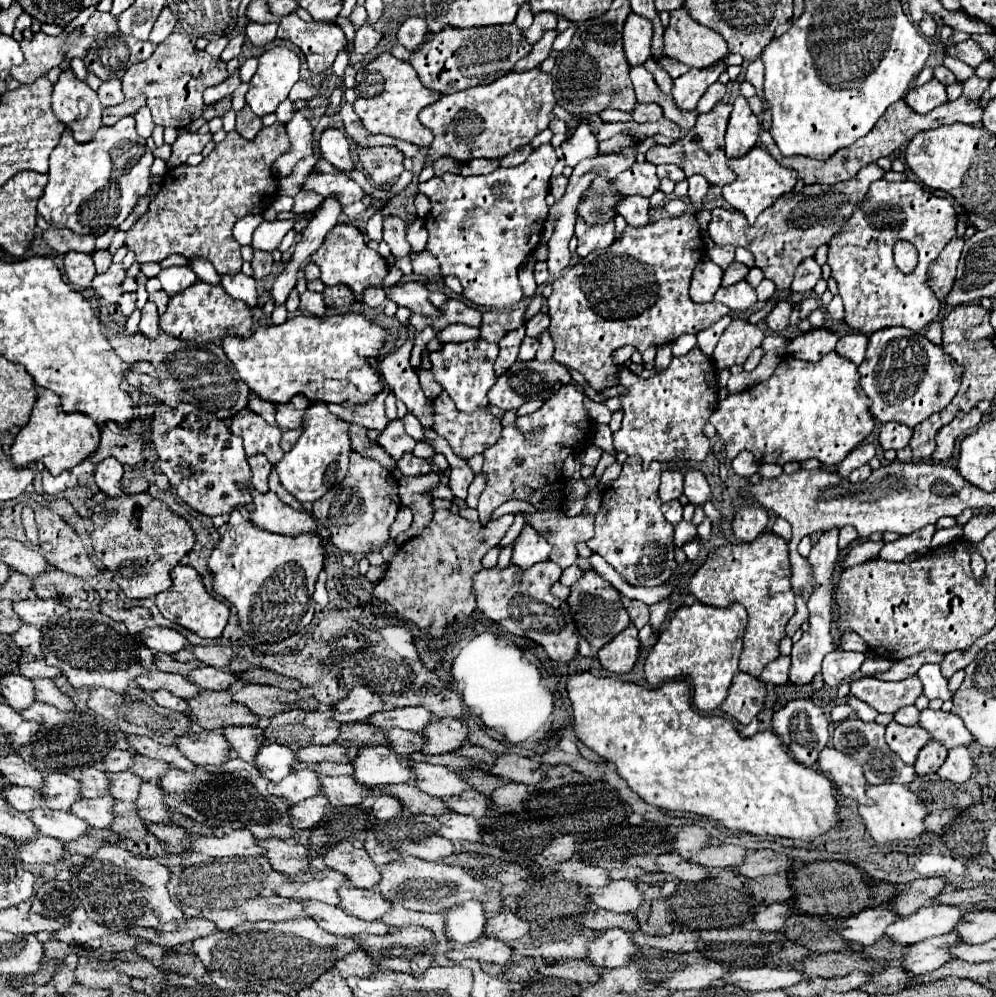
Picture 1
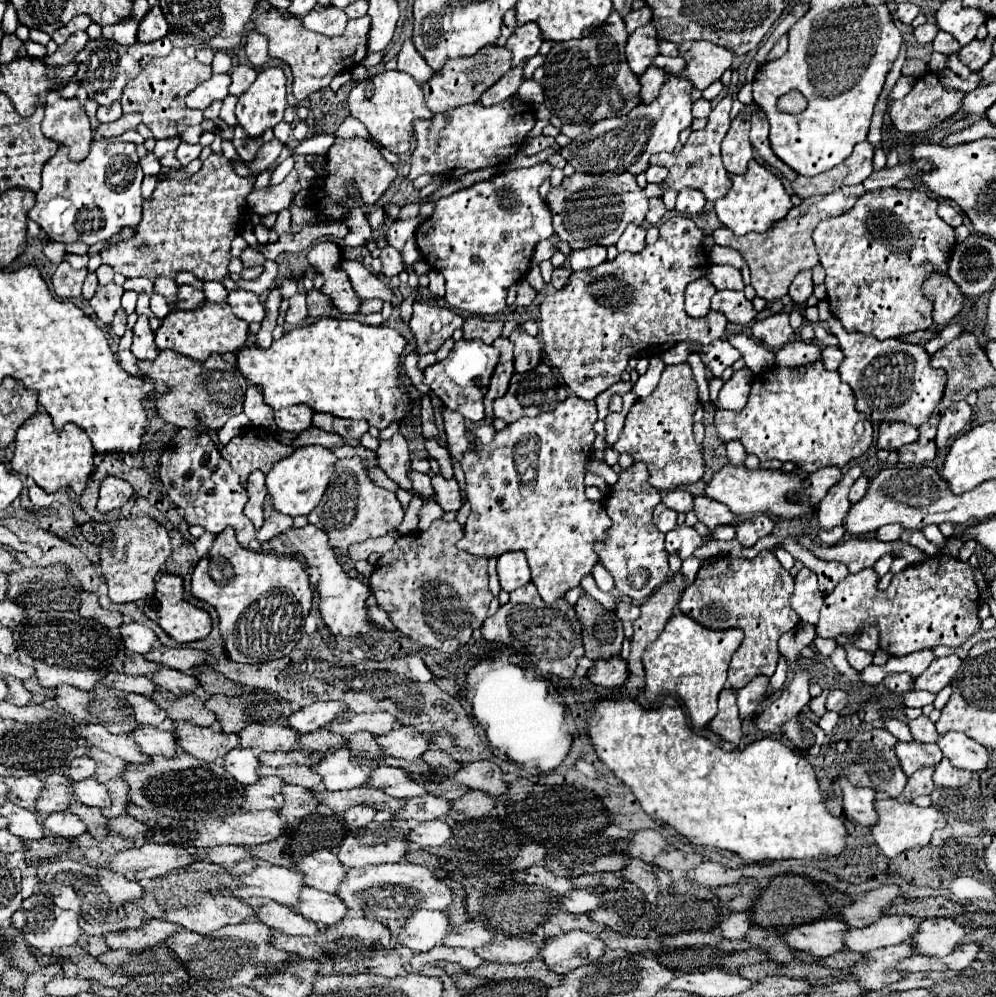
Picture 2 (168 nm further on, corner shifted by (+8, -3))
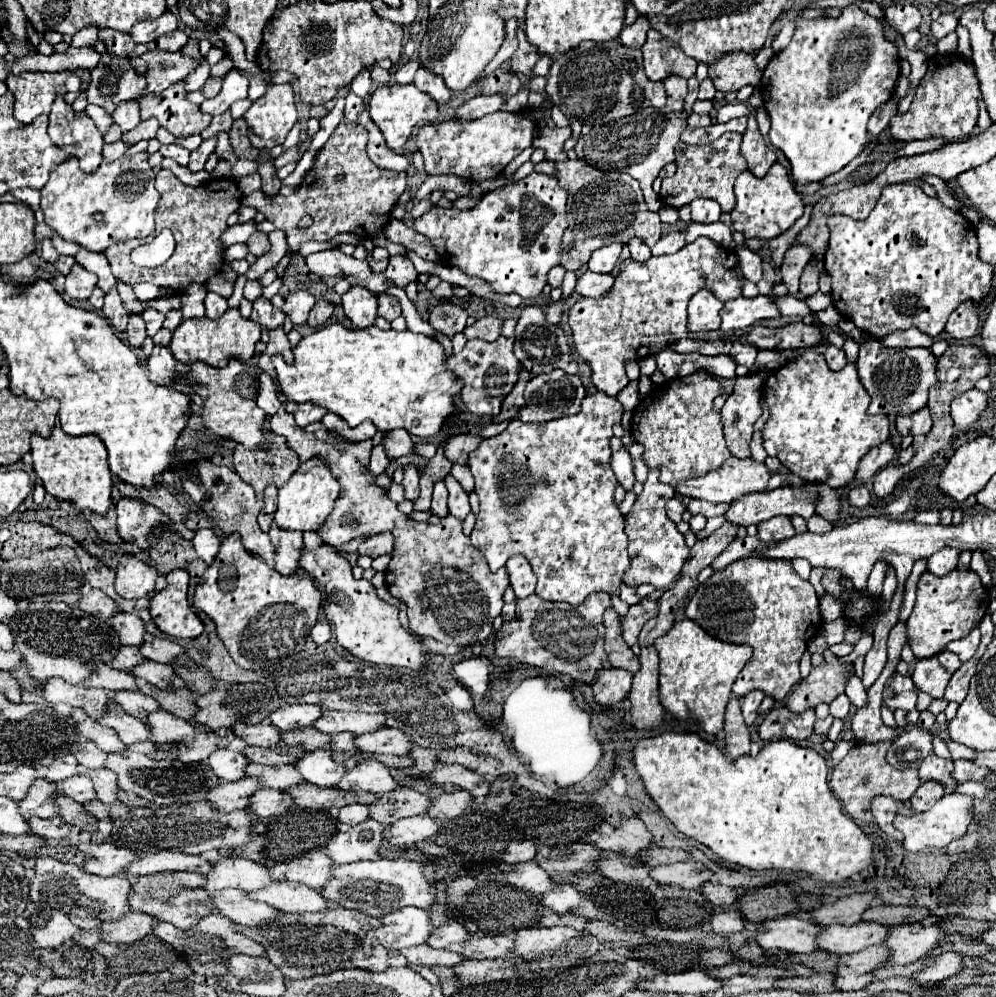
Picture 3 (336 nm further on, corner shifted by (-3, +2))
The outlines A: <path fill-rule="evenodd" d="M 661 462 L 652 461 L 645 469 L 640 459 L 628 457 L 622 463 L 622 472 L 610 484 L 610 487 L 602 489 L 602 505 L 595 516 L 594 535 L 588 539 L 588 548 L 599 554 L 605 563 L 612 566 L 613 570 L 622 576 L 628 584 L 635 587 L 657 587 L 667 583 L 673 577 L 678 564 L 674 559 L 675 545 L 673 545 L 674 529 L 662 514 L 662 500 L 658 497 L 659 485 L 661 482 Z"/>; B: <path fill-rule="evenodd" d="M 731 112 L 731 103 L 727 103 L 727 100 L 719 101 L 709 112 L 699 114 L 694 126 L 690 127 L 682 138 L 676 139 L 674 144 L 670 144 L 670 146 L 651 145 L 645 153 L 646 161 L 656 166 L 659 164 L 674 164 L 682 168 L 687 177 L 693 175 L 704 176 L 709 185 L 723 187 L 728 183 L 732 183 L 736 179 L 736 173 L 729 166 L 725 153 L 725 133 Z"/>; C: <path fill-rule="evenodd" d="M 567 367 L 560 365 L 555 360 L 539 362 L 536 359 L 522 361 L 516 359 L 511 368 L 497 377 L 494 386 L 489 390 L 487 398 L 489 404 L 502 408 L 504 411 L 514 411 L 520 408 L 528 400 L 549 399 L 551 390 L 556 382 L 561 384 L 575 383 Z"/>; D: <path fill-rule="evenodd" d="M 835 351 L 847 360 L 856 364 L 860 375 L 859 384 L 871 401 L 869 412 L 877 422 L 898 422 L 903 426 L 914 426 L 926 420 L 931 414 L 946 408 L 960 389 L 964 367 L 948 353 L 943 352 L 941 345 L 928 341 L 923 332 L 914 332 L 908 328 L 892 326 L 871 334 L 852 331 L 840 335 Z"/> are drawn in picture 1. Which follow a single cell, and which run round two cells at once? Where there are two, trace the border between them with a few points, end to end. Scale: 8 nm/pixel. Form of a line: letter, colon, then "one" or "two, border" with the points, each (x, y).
A: one
B: one
C: one
D: two, border (869, 335), (864, 357), (857, 367)

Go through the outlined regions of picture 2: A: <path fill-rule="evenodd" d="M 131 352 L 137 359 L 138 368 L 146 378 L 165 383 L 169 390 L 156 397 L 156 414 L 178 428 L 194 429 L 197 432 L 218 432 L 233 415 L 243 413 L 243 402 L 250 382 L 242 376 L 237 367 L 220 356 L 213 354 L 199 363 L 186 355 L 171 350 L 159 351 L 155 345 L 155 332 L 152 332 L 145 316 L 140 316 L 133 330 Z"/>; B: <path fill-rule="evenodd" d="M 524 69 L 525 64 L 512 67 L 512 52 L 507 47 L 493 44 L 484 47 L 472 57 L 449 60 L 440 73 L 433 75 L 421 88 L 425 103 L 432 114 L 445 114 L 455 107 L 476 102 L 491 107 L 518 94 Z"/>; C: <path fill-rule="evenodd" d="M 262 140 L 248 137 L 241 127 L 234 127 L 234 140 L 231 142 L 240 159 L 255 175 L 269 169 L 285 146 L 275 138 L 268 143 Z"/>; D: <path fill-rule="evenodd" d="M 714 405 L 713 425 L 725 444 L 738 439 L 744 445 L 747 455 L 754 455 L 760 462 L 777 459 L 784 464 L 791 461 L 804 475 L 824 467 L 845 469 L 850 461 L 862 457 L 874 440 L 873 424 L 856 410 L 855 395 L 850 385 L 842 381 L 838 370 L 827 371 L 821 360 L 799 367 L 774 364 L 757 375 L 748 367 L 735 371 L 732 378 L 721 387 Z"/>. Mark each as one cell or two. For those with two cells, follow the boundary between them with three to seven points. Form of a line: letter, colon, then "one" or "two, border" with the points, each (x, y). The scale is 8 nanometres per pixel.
A: two, border (159, 351), (153, 360), (137, 361)
B: two, border (512, 67), (480, 96), (479, 101)
C: two, border (265, 142), (258, 149), (253, 159), (244, 163)
D: two, border (755, 375), (742, 410), (735, 411), (722, 408), (715, 410)

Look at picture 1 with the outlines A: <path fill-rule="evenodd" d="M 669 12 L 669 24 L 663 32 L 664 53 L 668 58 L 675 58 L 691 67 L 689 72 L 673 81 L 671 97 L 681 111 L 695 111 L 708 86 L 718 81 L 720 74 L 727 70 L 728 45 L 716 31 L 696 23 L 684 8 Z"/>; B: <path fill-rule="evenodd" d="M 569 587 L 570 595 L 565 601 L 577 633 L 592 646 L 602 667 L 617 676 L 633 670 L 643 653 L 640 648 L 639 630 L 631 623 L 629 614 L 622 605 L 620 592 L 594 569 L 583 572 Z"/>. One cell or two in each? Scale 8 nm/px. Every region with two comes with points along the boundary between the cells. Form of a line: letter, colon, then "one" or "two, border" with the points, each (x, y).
A: two, border (726, 57), (724, 56), (707, 67), (691, 67)
B: two, border (631, 623), (613, 637), (596, 652)

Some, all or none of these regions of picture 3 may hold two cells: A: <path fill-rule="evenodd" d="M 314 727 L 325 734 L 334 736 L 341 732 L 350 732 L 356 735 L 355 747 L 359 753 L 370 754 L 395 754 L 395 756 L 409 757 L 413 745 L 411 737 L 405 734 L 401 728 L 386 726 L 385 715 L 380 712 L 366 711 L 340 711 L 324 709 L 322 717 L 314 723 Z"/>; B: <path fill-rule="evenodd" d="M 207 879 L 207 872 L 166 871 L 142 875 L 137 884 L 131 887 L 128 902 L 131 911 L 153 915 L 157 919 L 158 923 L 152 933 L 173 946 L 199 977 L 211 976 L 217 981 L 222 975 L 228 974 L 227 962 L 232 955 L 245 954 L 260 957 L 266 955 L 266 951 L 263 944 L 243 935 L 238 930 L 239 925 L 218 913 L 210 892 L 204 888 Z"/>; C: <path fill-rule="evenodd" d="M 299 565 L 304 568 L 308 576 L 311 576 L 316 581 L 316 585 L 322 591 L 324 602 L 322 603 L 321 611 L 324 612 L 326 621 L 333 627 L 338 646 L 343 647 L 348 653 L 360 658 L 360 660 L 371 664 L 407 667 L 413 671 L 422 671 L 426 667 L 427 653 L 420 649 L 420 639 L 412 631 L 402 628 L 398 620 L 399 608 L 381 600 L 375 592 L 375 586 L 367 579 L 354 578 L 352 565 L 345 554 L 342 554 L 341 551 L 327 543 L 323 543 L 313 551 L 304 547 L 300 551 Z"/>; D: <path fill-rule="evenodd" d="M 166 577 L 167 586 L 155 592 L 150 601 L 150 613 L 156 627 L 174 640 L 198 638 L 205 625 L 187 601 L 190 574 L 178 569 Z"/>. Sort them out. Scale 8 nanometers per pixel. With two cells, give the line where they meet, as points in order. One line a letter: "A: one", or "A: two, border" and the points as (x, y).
A: two, border (385, 724), (382, 728), (360, 733), (356, 736)
B: two, border (217, 913), (203, 917), (188, 929), (182, 929), (168, 921), (158, 921)
C: one
D: one

